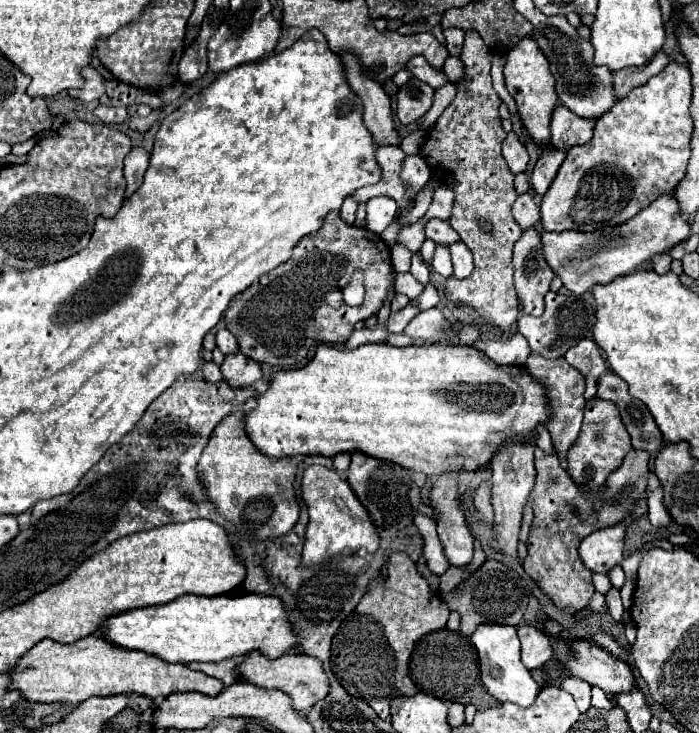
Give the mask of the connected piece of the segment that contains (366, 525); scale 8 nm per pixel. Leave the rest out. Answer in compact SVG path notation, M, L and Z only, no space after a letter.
M322 465L308 467L302 477L302 499L308 505L308 515L310 515L310 523L306 531L306 545L302 553L304 565L320 563L326 557L332 557L346 549L348 551L368 549L370 553L378 549L380 537L368 517L368 511L352 493L348 481L344 481L338 475L338 471L322 467Z

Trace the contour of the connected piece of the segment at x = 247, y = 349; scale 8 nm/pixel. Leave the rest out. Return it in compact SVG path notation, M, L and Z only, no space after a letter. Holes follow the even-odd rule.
M332 211L326 219L322 229L318 233L312 233L310 237L304 237L290 257L290 261L278 265L278 269L262 275L254 285L250 285L244 293L238 293L234 301L230 301L230 307L224 313L226 329L238 339L240 351L254 359L256 363L266 363L274 367L294 367L306 361L306 357L312 353L312 349L320 343L332 343L342 345L350 333L354 331L356 321L368 319L372 313L376 313L384 299L386 291L390 287L390 247L380 239L380 235L370 233L368 229L360 229L356 225L348 225L340 219L338 211ZM360 269L364 271L364 301L358 307L348 307L342 299L342 289L352 281L352 273Z

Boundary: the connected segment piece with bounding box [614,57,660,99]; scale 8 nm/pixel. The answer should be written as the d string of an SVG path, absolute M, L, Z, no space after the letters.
M652 57L646 65L640 65L640 67L626 67L622 71L616 71L614 73L614 95L618 99L626 97L630 93L630 89L644 85L656 73L660 73L660 59L658 57Z

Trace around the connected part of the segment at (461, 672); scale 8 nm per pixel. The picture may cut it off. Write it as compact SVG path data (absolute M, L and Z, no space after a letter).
M440 629L434 633L424 635L412 653L410 659L410 677L418 685L420 691L432 693L440 699L462 703L462 705L474 705L478 711L498 705L498 701L480 685L480 665L474 657L474 645L472 641L460 633L450 629Z

